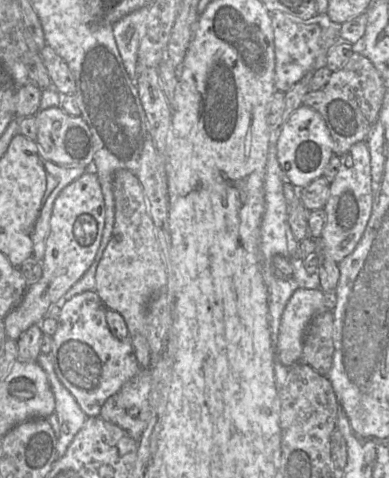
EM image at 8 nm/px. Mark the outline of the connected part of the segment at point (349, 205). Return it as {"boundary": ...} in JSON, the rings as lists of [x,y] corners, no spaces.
{"boundary":[[[367,142],[354,144],[340,159],[338,173],[330,184],[329,198],[324,206],[326,223],[318,240],[321,249],[337,263],[350,255],[358,245],[373,206],[371,158]]]}

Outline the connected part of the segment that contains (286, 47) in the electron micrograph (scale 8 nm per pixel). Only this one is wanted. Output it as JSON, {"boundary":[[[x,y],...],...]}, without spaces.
{"boundary":[[[272,12],[271,18],[275,45],[275,87],[286,93],[313,69],[320,49],[322,27],[284,12]]]}

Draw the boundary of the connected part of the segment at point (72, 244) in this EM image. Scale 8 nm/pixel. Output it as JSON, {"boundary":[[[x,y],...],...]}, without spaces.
{"boundary":[[[90,169],[63,188],[53,203],[45,252],[41,260],[42,276],[36,283],[28,285],[22,300],[5,316],[4,327],[7,338],[17,341],[29,327],[41,323],[47,316],[52,304],[63,301],[65,293],[84,275],[93,263],[101,243],[104,224],[105,203],[101,185],[95,171]]]}

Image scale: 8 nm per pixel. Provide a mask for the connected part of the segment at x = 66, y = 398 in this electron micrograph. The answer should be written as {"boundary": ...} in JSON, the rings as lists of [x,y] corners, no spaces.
{"boundary":[[[40,353],[37,363],[47,375],[55,398],[55,411],[59,423],[60,436],[57,438],[57,458],[62,457],[74,436],[83,426],[87,416],[81,410],[75,398],[59,381],[53,366],[51,355]]]}

